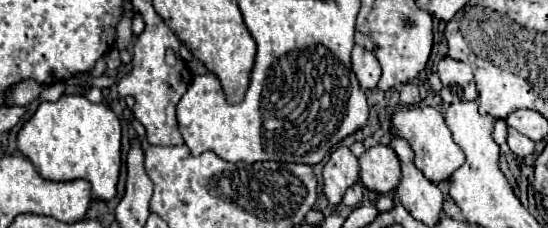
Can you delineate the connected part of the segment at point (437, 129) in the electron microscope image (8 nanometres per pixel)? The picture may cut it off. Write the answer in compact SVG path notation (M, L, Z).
M416 107L416 109L406 109L406 111L396 111L392 117L394 123L394 133L404 137L410 147L414 149L414 165L424 173L426 179L432 183L440 183L452 177L452 173L464 165L464 151L452 141L450 129L444 123L444 115L434 109L434 107Z

